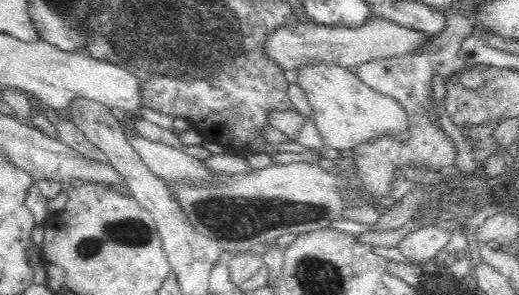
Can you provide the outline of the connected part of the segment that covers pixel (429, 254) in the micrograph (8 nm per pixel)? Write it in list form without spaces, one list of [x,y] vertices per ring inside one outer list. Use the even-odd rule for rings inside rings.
[[[429,222],[398,241],[397,248],[415,263],[422,263],[437,259],[439,251],[449,243],[453,234],[449,225]]]

